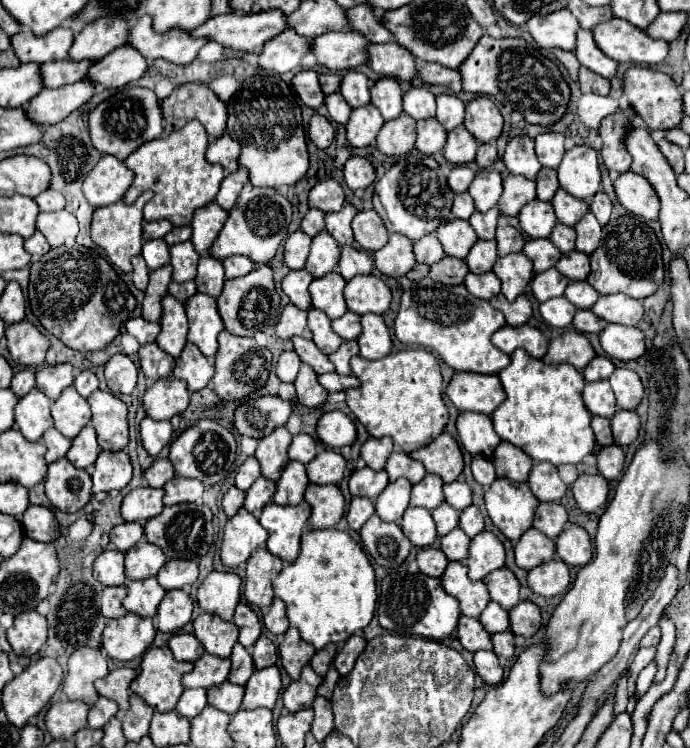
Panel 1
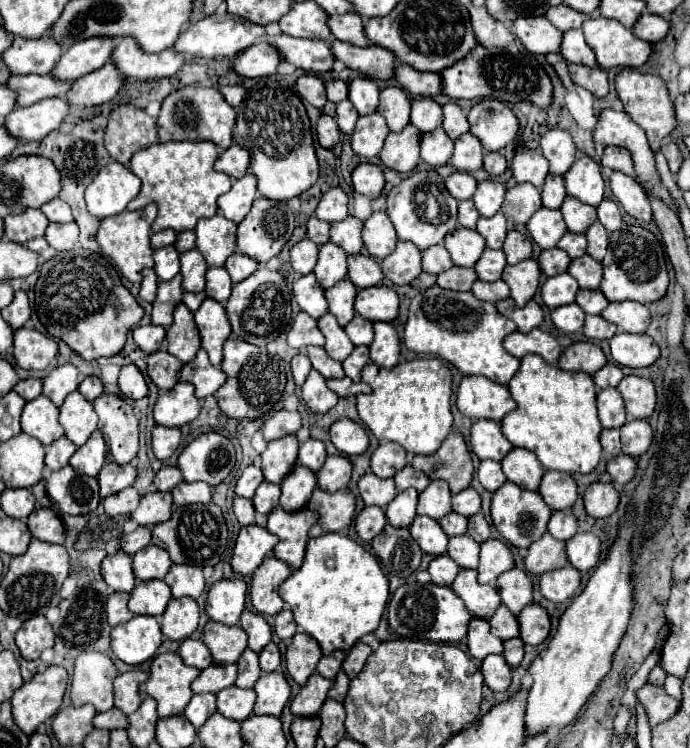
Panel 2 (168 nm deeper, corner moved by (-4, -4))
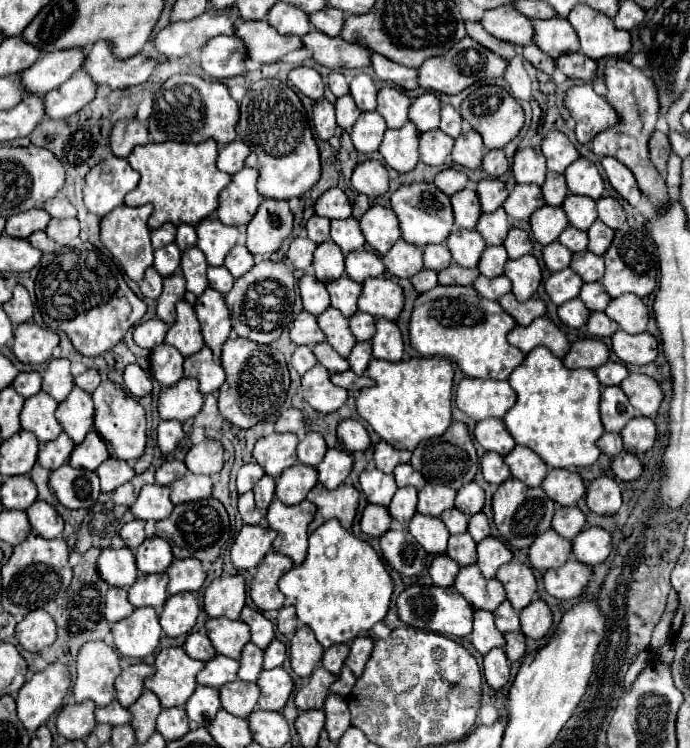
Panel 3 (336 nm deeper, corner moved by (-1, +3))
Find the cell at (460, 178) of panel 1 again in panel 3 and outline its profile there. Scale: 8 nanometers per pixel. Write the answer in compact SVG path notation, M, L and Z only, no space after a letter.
M444 169L440 171L436 177L434 177L434 185L444 193L444 195L454 195L456 191L468 187L468 177L464 171L458 171L458 169Z

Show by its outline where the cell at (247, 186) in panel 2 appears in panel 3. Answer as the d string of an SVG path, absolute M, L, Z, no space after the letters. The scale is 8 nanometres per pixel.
M244 167L232 177L232 183L220 193L218 217L224 225L242 227L254 217L262 195L256 191L258 173L256 169Z

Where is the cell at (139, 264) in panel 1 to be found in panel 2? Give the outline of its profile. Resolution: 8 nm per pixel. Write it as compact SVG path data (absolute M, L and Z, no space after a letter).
M145 268L145 270L143 270L143 280L141 280L141 286L139 286L139 296L141 296L145 302L153 302L153 300L155 300L157 282L159 282L159 280L157 280L153 268Z

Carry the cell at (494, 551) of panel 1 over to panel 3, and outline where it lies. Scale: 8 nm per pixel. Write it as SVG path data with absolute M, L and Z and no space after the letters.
M486 537L484 541L478 543L478 567L480 567L482 575L488 579L492 579L496 575L500 565L510 563L512 559L514 559L512 551L496 537Z

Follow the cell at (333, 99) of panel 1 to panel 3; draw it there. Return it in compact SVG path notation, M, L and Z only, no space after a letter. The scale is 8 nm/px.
M344 95L336 101L336 121L338 121L338 127L342 127L344 131L352 129L358 115L360 115L360 109L356 109L352 95Z

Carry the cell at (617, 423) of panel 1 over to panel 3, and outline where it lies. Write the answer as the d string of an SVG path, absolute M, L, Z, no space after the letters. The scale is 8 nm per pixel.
M634 417L632 421L628 421L620 435L624 439L624 449L628 453L642 455L654 447L656 425L650 417Z

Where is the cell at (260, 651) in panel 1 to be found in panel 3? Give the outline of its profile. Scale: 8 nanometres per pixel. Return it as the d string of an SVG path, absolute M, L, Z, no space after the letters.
M274 639L268 649L264 651L264 669L274 669L280 667L286 659L286 647L284 643L280 643L278 639Z

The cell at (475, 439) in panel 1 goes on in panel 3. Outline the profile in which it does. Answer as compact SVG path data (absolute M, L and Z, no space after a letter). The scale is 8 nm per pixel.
M484 419L484 421L478 421L478 425L474 429L474 437L476 437L476 441L486 451L502 449L504 455L508 455L510 449L516 447L516 441L508 433L508 429L506 429L502 419Z

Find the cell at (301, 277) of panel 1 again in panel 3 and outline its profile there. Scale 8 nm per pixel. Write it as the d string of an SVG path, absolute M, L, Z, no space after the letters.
M304 275L300 279L300 295L304 301L304 309L316 317L330 307L330 295L326 291L326 285L314 275Z

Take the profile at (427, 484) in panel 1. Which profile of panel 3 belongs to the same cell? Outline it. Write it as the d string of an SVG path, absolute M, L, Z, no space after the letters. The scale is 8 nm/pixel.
M426 485L418 493L418 513L440 517L442 511L454 507L456 491L446 485Z

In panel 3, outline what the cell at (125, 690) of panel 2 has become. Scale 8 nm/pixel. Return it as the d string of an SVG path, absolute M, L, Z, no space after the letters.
M138 663L138 665L132 665L118 675L114 687L116 687L116 699L120 701L122 707L128 709L142 695L144 679L150 677L152 673L154 673L152 665Z

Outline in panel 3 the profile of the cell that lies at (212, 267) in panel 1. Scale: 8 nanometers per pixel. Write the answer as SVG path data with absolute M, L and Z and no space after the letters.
M208 267L208 279L210 279L210 287L220 293L228 293L234 285L234 277L226 267Z

